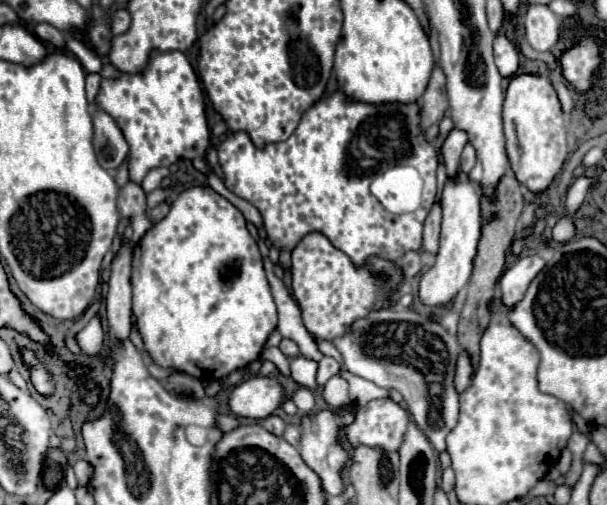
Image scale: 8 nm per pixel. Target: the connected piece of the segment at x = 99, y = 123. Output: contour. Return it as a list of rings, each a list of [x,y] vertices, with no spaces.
[[[103,109],[93,111],[93,149],[99,165],[107,171],[115,171],[129,155],[129,145],[117,127],[115,119]]]

